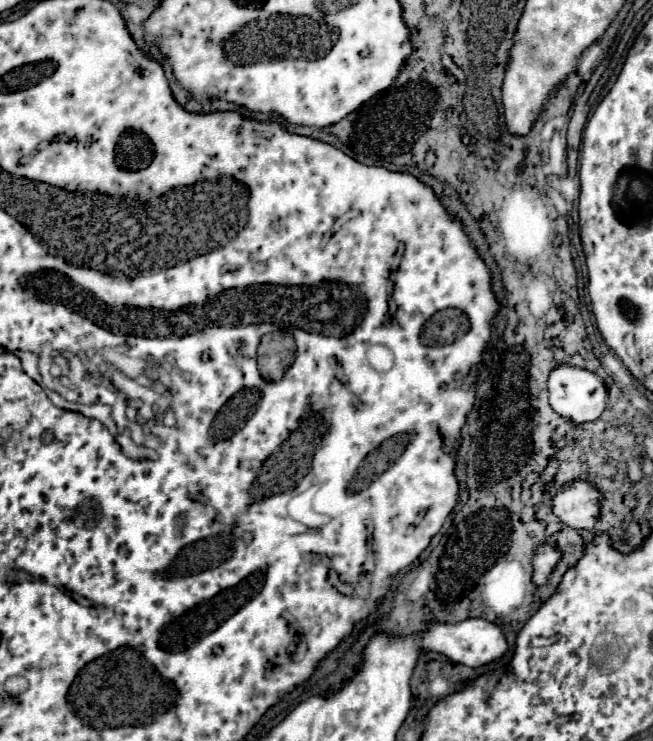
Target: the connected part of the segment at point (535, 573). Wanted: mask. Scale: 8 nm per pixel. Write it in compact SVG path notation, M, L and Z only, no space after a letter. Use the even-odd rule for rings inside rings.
M540 544L532 554L532 584L534 588L542 588L550 582L550 574L554 572L556 564L560 562L562 552L554 544Z

